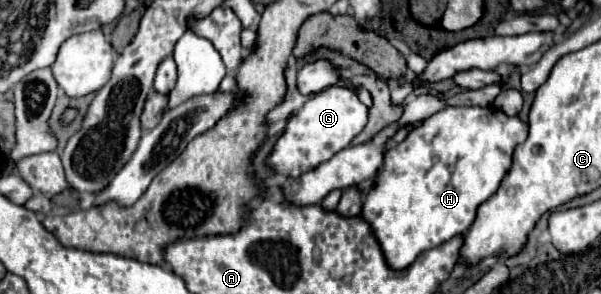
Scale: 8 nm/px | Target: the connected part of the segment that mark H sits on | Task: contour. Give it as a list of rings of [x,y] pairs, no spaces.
[[[445,107],[445,109],[437,111],[435,115],[431,115],[429,119],[425,119],[423,125],[415,127],[415,129],[407,135],[407,139],[405,139],[403,143],[399,143],[397,147],[389,149],[389,153],[385,153],[385,165],[377,171],[377,175],[375,175],[375,185],[373,185],[373,189],[369,189],[369,193],[365,193],[363,207],[361,207],[361,217],[371,225],[371,231],[373,231],[373,235],[375,235],[379,247],[383,249],[383,255],[385,255],[387,265],[389,265],[391,269],[395,269],[395,271],[407,269],[407,267],[417,259],[419,253],[423,253],[423,251],[427,251],[427,249],[433,249],[433,247],[437,247],[437,245],[441,245],[441,243],[445,243],[445,241],[449,241],[449,239],[453,239],[453,237],[465,233],[465,231],[471,227],[471,223],[475,221],[477,207],[479,207],[481,203],[485,203],[485,201],[497,191],[499,183],[503,181],[503,177],[507,175],[507,171],[509,171],[509,167],[511,167],[511,157],[513,157],[515,147],[517,147],[519,143],[523,143],[525,139],[527,139],[527,125],[525,125],[519,117],[509,117],[509,115],[505,115],[501,109],[491,109],[491,107],[485,107],[485,109],[483,109],[483,107]]]

